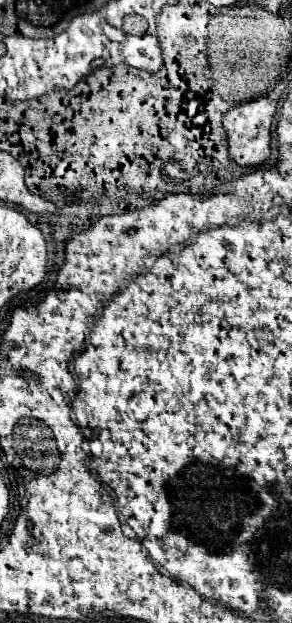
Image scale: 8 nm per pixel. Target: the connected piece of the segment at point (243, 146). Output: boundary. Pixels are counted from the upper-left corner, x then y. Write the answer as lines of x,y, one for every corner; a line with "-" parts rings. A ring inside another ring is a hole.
266,97
248,101
248,103
240,103
236,107
232,107
226,115
224,115
224,129
228,133
228,149
232,159
242,165
242,167
258,167
264,165
270,159
270,127
272,127
272,119
276,113
276,103
268,101

